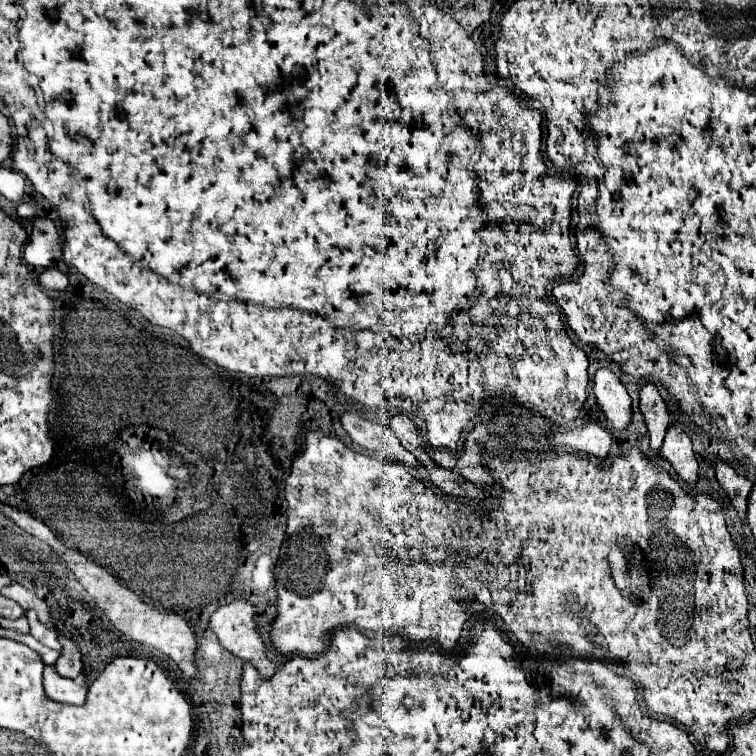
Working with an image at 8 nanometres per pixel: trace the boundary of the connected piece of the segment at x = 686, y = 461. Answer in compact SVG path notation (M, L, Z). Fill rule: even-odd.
M678 425L668 427L664 445L660 449L660 455L670 461L670 465L676 469L676 473L684 481L696 483L696 479L698 479L698 463L694 459L692 441L686 435L686 431L682 431Z

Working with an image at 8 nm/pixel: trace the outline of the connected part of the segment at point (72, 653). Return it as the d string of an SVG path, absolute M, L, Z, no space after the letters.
M58 637L60 639L60 645L62 645L62 651L60 651L60 657L58 657L58 661L54 663L54 669L60 673L60 675L64 675L64 677L76 677L76 675L80 675L80 671L82 671L82 659L80 659L80 651L78 651L78 647L70 641L70 639L66 639L66 637Z

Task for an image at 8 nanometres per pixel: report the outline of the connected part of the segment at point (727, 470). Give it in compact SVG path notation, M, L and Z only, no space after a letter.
M720 457L714 459L714 467L716 467L716 477L718 477L722 489L732 499L732 505L736 507L740 519L746 521L746 499L750 495L752 483L746 477L742 477L730 463L722 461Z

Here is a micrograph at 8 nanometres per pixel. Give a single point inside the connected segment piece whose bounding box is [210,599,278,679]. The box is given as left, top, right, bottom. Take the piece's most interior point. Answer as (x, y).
(235, 624)

